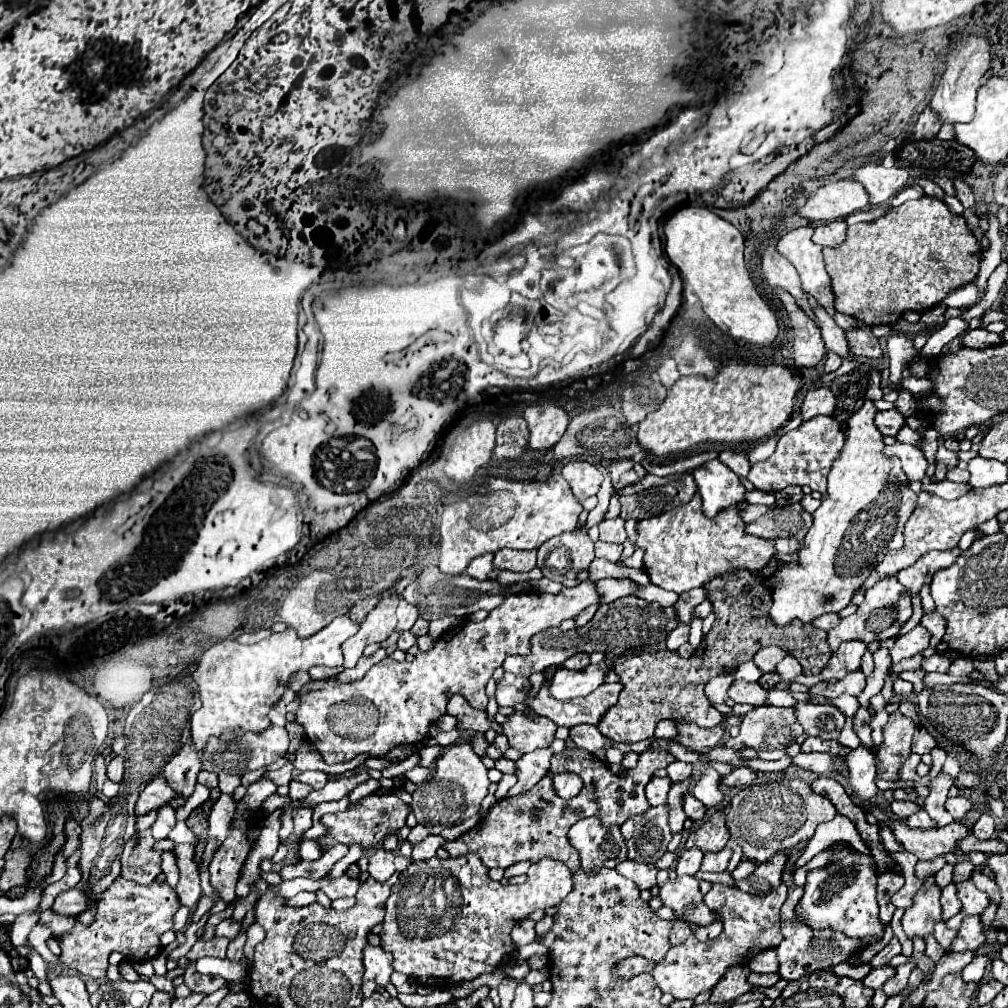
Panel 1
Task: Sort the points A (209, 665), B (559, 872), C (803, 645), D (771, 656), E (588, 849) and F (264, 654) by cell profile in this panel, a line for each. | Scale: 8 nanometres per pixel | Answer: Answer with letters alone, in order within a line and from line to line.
A F
B
C
D
E

